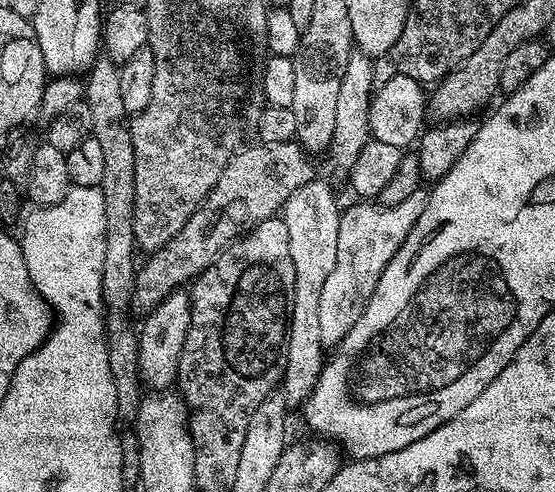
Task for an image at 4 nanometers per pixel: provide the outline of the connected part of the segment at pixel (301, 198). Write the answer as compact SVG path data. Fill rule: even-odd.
M322 179L305 183L286 201L281 210L285 227L289 227L289 259L293 259L293 307L287 336L287 363L283 370L281 392L288 406L299 407L310 397L323 370L325 346L321 343L321 290L325 278L337 263L337 231L341 204Z

